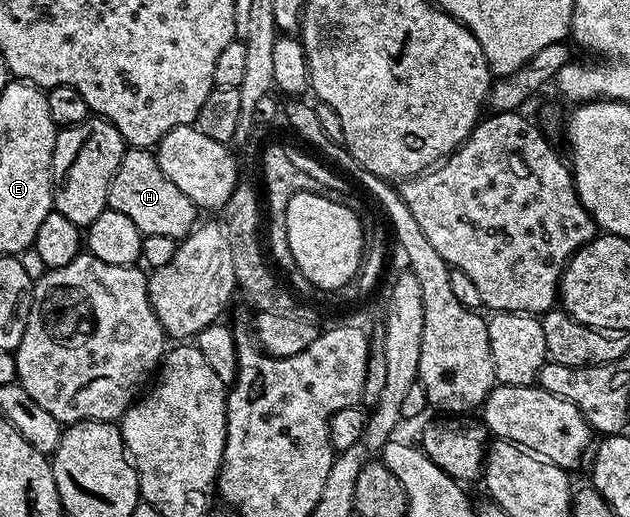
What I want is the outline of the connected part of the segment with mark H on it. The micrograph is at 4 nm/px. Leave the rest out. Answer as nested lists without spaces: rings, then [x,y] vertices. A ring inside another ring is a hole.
[[[149,148],[126,149],[123,160],[115,172],[109,185],[108,209],[123,212],[139,228],[141,235],[171,236],[182,240],[198,225],[199,207],[194,204],[167,176],[163,176],[163,168],[159,168],[157,155]]]

